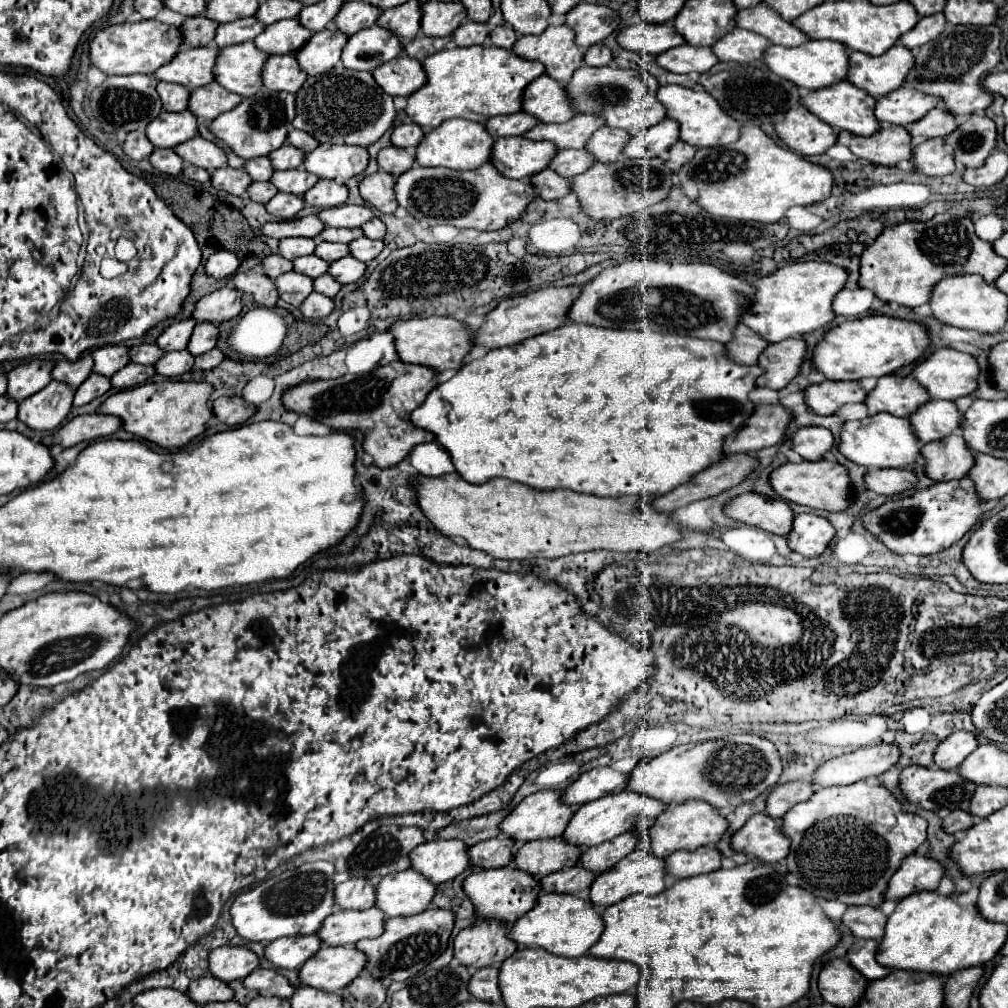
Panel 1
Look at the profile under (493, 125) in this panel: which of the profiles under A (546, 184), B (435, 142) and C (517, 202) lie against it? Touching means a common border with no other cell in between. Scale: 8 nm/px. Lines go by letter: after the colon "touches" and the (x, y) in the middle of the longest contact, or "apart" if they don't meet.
A: apart
B: touches (488, 132)
C: apart

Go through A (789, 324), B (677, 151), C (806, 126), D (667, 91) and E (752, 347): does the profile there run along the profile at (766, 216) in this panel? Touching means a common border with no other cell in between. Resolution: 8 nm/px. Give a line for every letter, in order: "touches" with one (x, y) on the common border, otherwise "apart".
A: apart
B: touches (691, 158)
C: touches (790, 149)
D: touches (723, 144)
E: apart

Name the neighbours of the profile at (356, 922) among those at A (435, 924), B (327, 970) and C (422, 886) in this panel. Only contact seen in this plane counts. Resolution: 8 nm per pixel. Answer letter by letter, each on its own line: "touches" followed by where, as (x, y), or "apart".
A: touches (375, 936)
B: touches (338, 945)
C: touches (380, 910)

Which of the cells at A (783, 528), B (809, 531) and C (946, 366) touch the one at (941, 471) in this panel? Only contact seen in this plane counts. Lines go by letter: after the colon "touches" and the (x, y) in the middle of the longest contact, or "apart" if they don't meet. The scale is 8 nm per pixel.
A: apart
B: apart
C: apart

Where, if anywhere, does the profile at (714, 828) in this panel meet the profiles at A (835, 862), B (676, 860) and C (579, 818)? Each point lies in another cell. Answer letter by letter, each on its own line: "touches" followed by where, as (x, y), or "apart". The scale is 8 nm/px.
A: apart
B: touches (689, 850)
C: touches (640, 821)

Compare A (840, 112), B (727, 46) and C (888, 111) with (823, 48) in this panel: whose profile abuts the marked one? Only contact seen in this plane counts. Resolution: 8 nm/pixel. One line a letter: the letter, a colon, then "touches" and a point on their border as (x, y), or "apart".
A: touches (828, 86)
B: touches (765, 52)
C: apart

